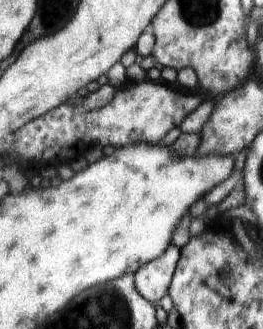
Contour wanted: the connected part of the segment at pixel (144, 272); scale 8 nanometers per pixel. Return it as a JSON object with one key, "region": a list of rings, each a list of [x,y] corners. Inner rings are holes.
{"region":[[[171,244],[160,258],[141,266],[134,273],[138,294],[148,302],[160,302],[161,298],[168,294],[179,258],[180,249]]]}

